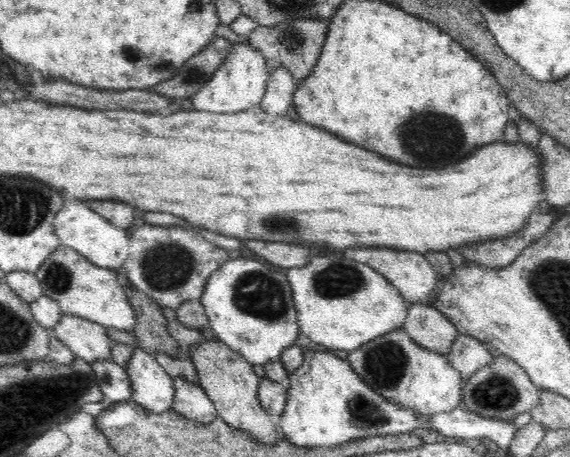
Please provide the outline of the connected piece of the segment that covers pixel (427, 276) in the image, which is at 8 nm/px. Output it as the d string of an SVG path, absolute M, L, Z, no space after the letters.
M386 247L356 248L356 250L346 250L345 256L347 259L374 268L374 270L386 277L386 280L390 281L398 289L404 300L413 304L429 304L427 299L433 294L434 289L441 287L435 269L426 261L423 254L414 251L394 250Z

